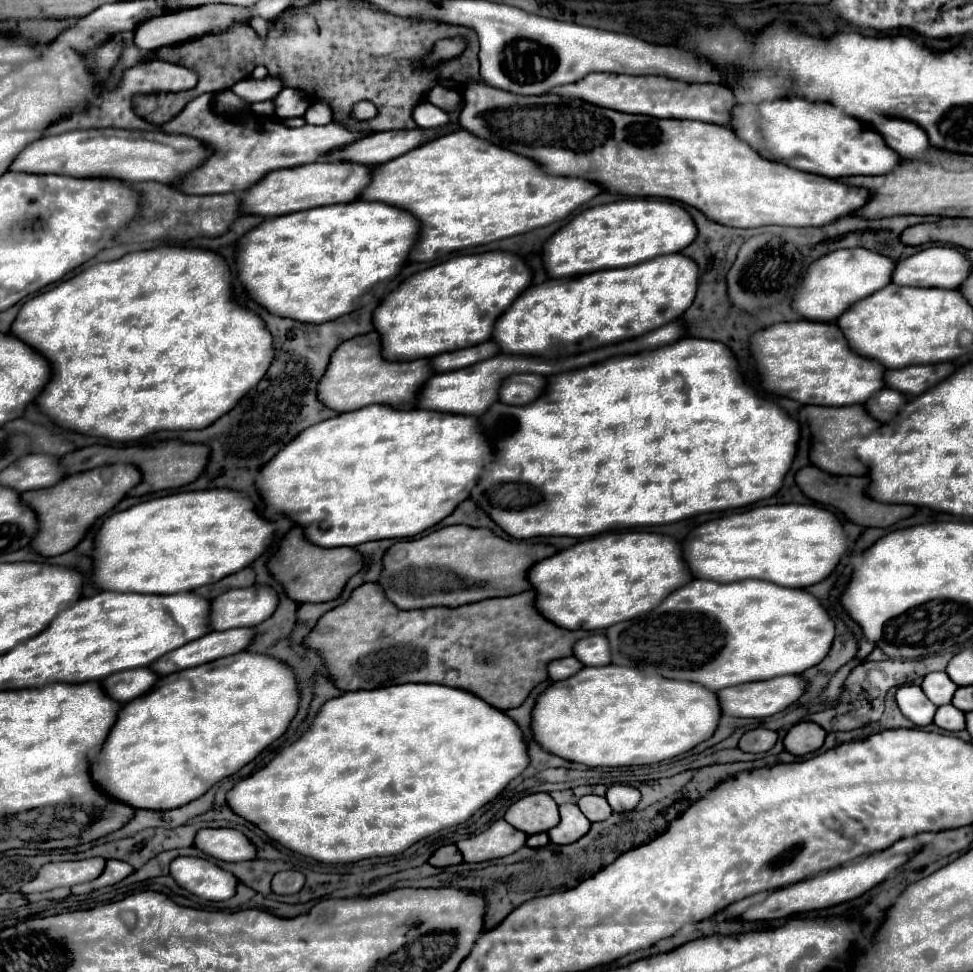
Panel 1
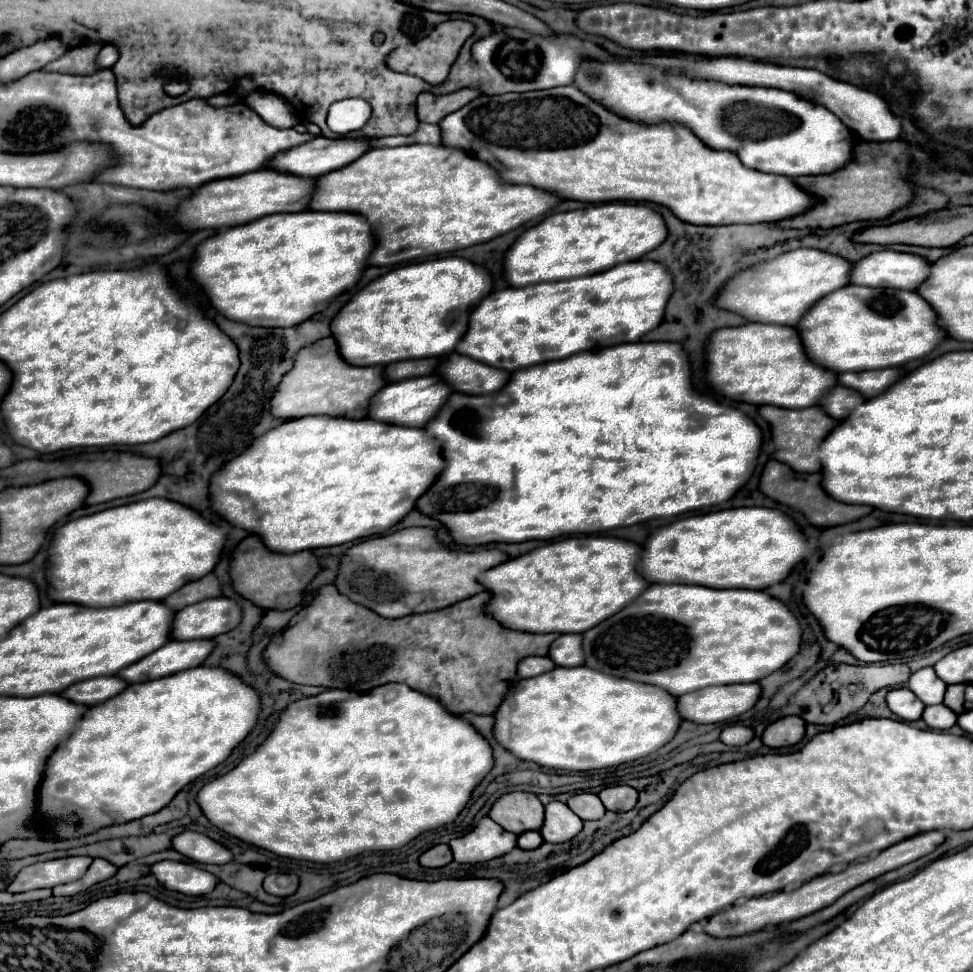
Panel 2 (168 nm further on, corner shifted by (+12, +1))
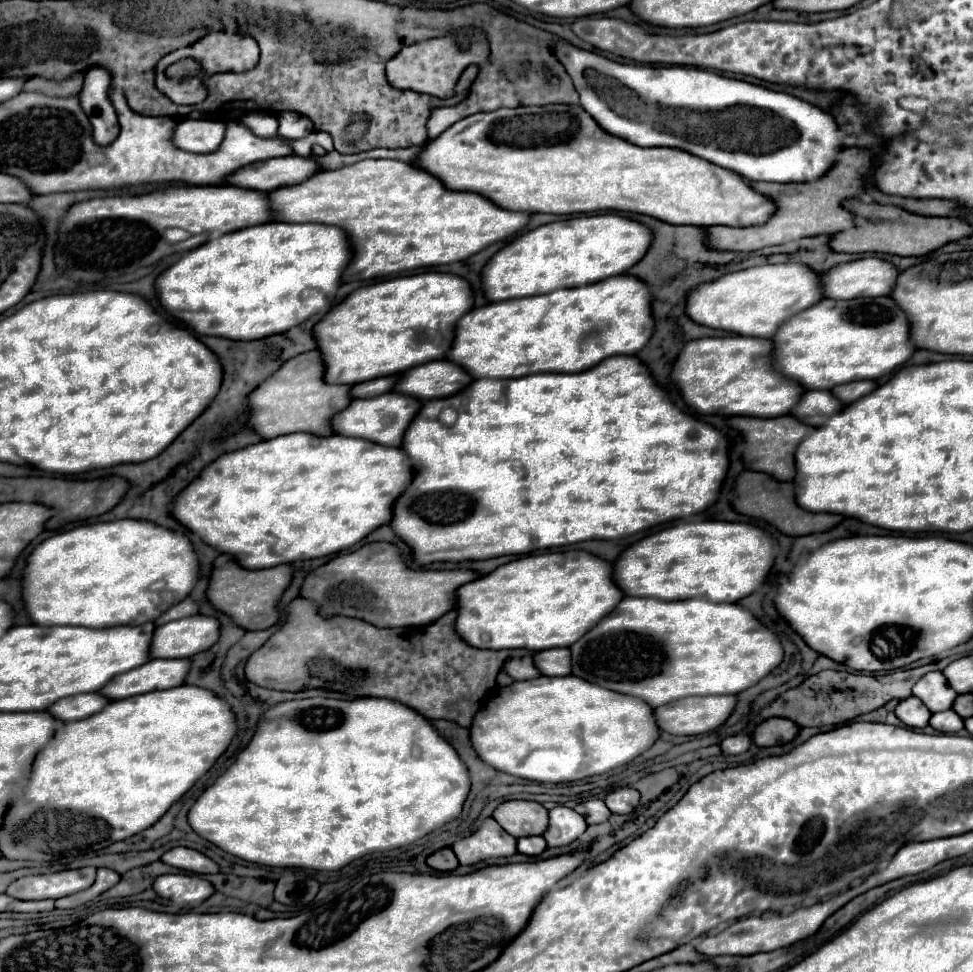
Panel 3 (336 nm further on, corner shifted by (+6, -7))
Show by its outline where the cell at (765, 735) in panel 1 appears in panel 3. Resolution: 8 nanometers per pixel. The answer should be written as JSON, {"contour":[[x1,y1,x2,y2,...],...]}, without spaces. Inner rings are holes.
{"contour":[[736,734,736,736,724,738,720,746,722,746,722,752,724,752,724,754,742,754,742,752,746,752,746,750,750,748,750,744,752,744,750,736,746,736,746,734]]}

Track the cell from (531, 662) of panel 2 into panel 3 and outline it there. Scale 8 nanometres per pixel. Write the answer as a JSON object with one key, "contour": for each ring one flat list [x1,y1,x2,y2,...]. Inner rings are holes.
{"contour":[[530,656,508,660,508,662,504,664,504,670,506,670,514,680,532,680,532,678,542,676,540,670,534,666,534,662,532,662]]}

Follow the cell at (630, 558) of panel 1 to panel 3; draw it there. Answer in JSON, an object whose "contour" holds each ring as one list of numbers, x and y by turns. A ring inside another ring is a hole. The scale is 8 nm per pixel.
{"contour":[[586,550,546,552,508,562,470,584,464,584,458,590,458,630,474,648,526,648,540,652,556,646,572,646,596,624,600,624,600,620,612,614,622,598,624,592,614,582,612,562]]}

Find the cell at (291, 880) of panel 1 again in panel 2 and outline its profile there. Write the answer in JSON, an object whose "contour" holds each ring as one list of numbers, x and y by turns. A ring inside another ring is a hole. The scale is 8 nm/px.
{"contour":[[276,872,276,874,268,874,264,880,264,890,272,896,282,896,282,898,294,894,298,886,300,886,300,880,296,874]]}

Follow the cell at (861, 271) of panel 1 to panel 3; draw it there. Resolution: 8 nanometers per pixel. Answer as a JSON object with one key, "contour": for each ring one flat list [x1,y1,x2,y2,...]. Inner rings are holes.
{"contour":[[798,262,764,264,724,274,710,284,702,284,698,292,690,294,686,312,694,322,710,328,720,328,742,336,772,338,788,318,818,304,824,298,822,278,810,266]]}

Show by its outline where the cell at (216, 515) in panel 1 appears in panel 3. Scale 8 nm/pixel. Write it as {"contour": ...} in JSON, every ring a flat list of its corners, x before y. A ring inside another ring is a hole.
{"contour":[[124,518,76,526,38,544,24,568,24,602,32,622,42,626,144,624,182,602,198,580,200,560,188,536,150,520]]}

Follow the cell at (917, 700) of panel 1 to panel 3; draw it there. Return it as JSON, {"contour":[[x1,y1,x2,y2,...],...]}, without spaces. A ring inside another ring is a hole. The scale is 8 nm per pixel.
{"contour":[[910,696,900,700,900,704,896,706,896,716,910,728,924,728,932,714,922,704,922,700,918,700,916,696]]}

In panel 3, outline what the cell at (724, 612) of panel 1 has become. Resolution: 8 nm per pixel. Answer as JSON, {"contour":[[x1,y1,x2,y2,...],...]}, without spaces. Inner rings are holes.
{"contour":[[626,598,570,650,574,676,614,692,638,696,652,708,686,696,738,694,758,684,784,660,778,636,750,610,706,598,674,602]]}

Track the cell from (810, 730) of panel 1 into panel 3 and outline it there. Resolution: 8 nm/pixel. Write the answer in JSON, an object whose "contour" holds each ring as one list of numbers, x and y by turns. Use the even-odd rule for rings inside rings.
{"contour":[[770,718,754,730,754,742,758,746,782,746,798,736,800,728,786,718]]}

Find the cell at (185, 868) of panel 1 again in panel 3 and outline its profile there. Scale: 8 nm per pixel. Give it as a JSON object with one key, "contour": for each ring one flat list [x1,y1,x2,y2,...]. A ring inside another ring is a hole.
{"contour":[[164,874,154,880,152,888,160,898,172,900,180,906,196,906,208,900,216,888,196,874]]}

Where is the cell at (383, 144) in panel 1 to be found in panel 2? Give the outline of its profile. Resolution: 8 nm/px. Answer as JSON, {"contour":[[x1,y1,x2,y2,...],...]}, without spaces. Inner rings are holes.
{"contour":[[320,136,312,138,308,144,290,148,288,152,280,152,280,156,276,156,268,168,318,178,324,172,332,172,354,162,364,152,368,152,366,140,328,140]]}

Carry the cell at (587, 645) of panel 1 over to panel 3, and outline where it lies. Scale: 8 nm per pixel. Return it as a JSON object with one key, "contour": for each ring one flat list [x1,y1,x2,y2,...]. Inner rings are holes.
{"contour":[[550,648,534,654,534,664,546,676,568,676,572,674,570,648]]}

